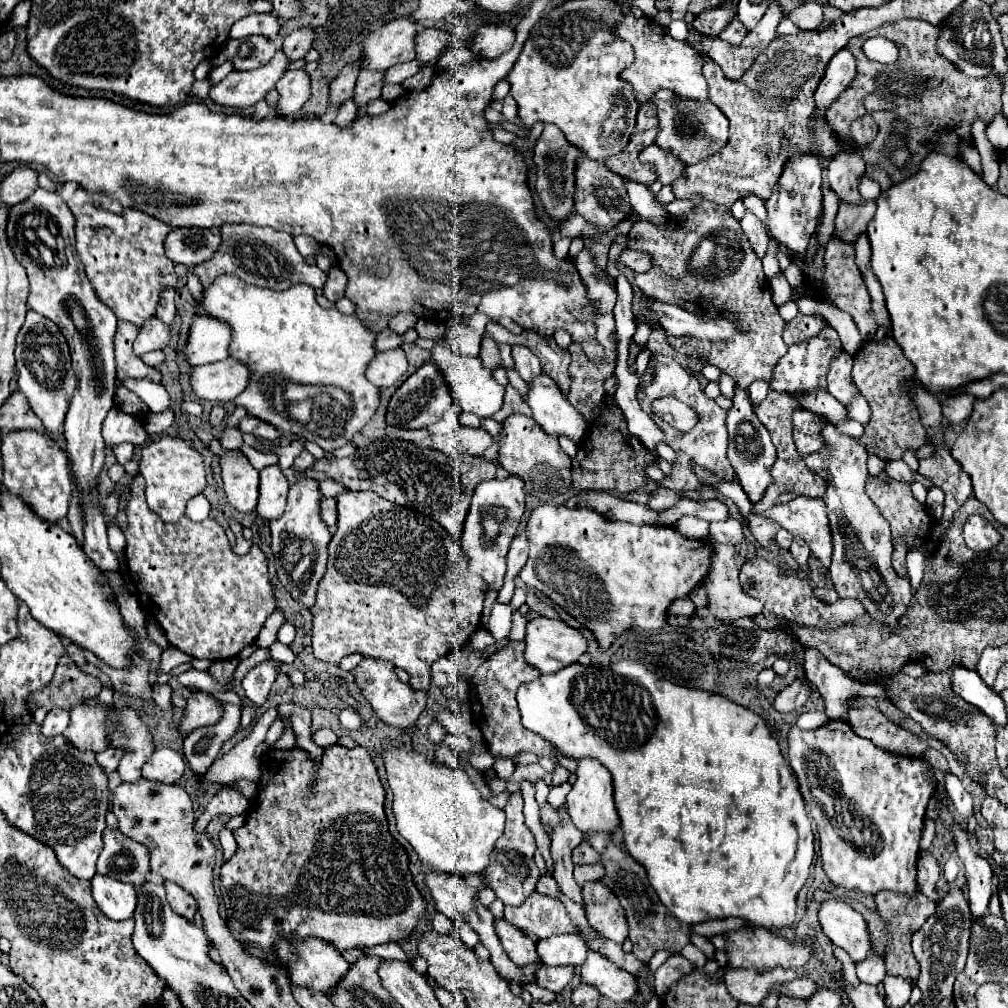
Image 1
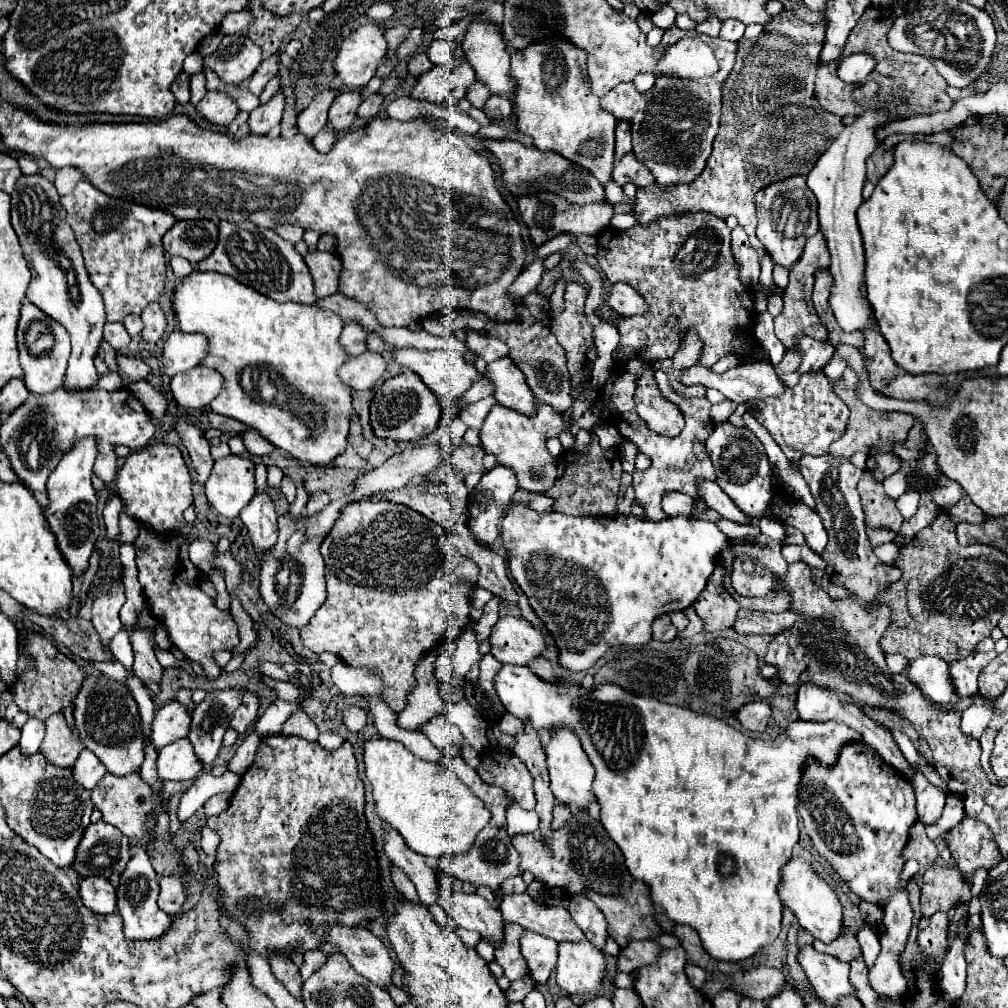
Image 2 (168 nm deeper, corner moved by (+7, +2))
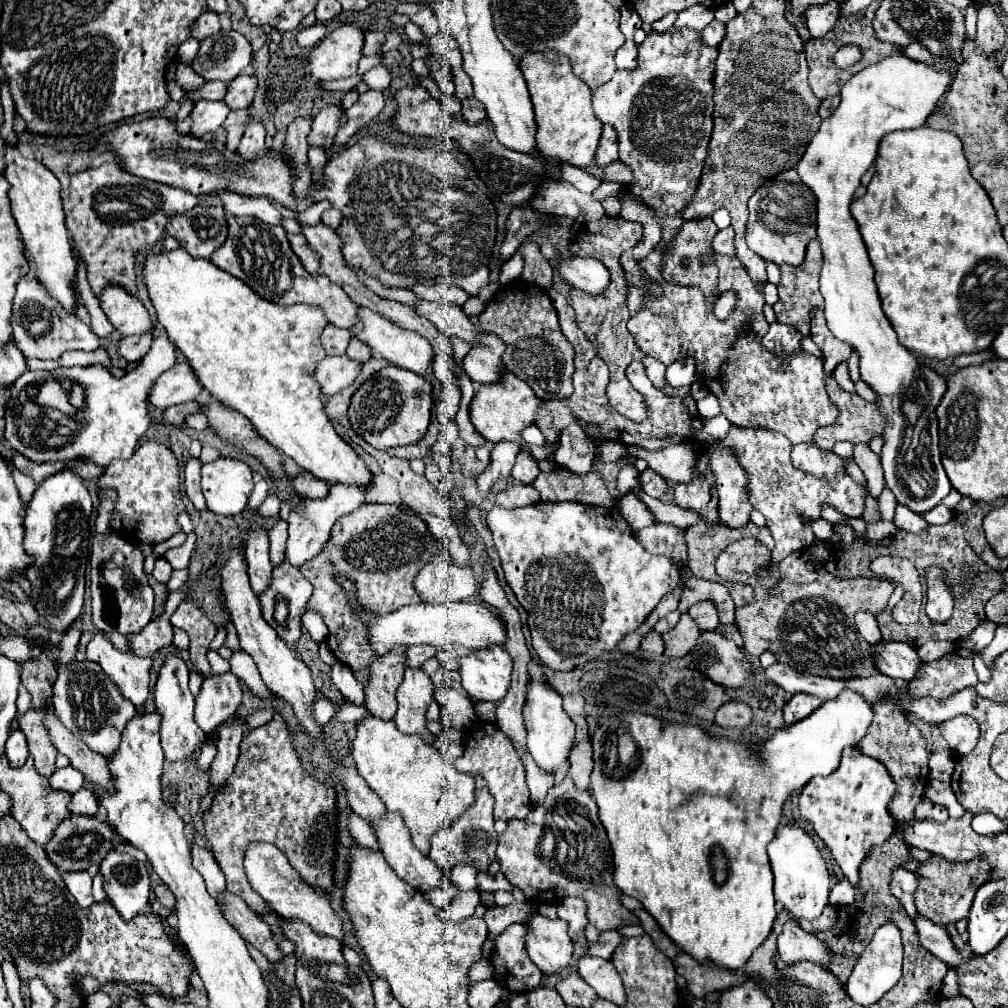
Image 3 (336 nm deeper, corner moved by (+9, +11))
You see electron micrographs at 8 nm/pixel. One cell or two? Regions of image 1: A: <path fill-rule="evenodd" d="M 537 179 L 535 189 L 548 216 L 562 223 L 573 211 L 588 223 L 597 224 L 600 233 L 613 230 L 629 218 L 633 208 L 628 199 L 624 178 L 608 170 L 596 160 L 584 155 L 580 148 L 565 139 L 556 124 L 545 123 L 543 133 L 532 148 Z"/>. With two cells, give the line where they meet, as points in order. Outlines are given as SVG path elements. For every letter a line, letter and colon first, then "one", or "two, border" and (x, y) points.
A: two, border (583, 156), (577, 160), (574, 172), (574, 210)

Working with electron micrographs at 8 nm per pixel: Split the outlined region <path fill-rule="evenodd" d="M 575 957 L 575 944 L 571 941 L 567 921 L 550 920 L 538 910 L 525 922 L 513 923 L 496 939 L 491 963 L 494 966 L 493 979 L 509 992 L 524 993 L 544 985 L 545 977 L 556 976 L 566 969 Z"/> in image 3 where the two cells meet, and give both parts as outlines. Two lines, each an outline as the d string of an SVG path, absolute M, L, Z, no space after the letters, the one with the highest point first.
M537 910L526 922L526 950L544 977L556 976L574 961L575 944L571 941L567 921L550 920Z
M527 922L513 923L496 939L493 979L509 992L524 993L544 985L545 977L526 950Z

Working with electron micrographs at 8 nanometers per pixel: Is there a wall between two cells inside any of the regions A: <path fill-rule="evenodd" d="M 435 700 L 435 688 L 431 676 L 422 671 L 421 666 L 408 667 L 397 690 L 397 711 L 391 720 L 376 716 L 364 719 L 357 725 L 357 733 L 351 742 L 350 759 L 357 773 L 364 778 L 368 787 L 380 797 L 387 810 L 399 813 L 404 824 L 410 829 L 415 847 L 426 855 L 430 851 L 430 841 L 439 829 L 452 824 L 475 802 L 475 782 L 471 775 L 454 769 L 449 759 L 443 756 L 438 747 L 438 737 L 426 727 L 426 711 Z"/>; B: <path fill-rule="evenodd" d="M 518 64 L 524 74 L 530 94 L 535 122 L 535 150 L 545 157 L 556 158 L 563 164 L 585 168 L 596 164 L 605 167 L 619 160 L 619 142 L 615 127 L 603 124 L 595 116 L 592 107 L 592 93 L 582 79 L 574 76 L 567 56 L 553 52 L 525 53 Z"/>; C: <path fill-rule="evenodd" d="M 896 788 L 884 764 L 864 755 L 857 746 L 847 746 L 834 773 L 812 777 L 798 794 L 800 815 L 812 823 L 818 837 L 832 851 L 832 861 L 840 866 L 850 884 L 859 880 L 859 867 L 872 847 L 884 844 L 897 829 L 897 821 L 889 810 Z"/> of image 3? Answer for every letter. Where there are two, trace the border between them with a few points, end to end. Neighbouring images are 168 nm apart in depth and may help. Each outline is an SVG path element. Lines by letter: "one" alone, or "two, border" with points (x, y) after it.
A: two, border (390, 720), (401, 732), (418, 734), (428, 744), (435, 747)
B: two, border (603, 124), (594, 154), (595, 163)
C: one

